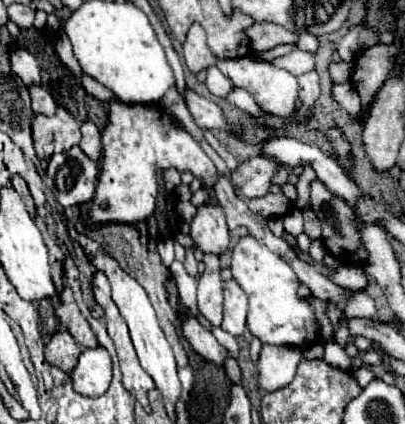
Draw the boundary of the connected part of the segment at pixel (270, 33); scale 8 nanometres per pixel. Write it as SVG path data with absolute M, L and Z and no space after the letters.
M255 22L249 28L249 40L253 50L269 50L279 44L295 44L297 34L279 26L279 24L269 24L269 22Z

